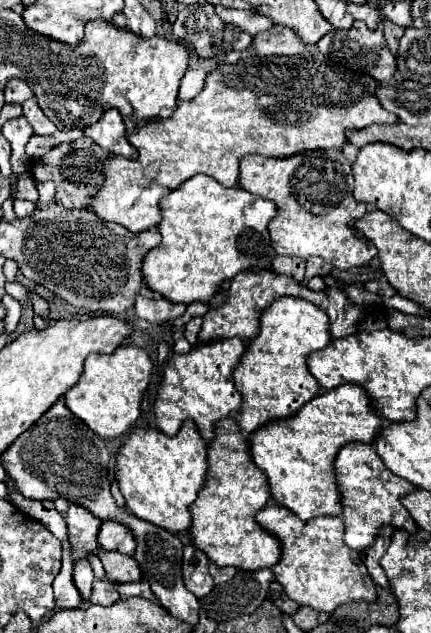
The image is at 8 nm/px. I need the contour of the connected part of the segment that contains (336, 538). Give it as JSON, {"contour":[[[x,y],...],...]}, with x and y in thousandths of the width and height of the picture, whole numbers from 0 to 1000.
{"contour":[[[652,796],[615,799],[592,821],[638,844],[657,859],[657,878],[633,904],[661,938],[694,957],[722,957],[735,967],[773,967],[782,957],[805,951],[870,951],[875,932],[861,916],[838,875],[805,866],[796,856],[796,821],[768,815],[740,815],[722,821],[694,821],[684,809]]]}

